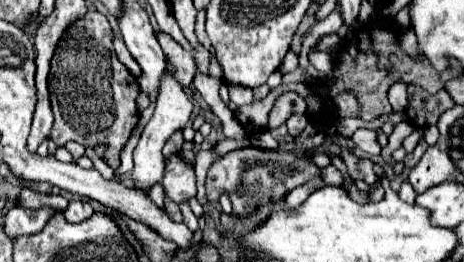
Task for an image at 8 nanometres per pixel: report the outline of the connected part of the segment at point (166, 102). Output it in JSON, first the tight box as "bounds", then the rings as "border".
{"bounds":[131,67,193,193],"border":[[[167,67],[165,69],[165,77],[161,79],[161,89],[159,89],[159,97],[157,97],[157,105],[155,105],[155,111],[153,111],[153,117],[149,119],[149,123],[145,125],[143,133],[141,133],[141,139],[133,151],[133,161],[135,161],[135,167],[133,167],[133,173],[131,173],[131,181],[133,181],[133,187],[143,191],[143,193],[149,193],[149,189],[155,185],[155,183],[161,183],[163,179],[163,169],[165,169],[165,161],[163,161],[163,155],[161,155],[161,149],[165,145],[165,141],[181,127],[185,127],[185,123],[189,121],[191,117],[191,111],[193,111],[193,101],[189,99],[189,95],[183,91],[183,87],[179,85],[179,81],[173,77],[173,67]]]}

